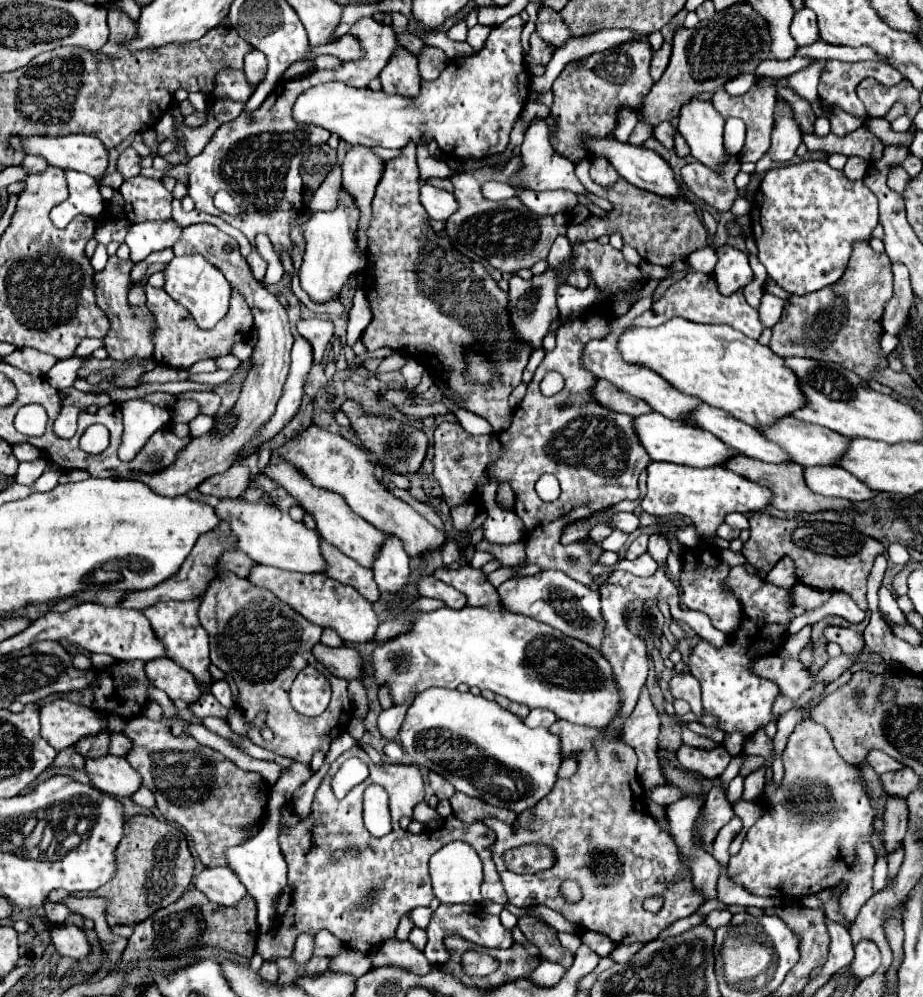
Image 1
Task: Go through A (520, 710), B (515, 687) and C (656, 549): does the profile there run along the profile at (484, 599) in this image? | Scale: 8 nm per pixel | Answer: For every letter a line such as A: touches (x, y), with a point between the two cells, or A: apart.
A: apart
B: touches (485, 608)
C: apart

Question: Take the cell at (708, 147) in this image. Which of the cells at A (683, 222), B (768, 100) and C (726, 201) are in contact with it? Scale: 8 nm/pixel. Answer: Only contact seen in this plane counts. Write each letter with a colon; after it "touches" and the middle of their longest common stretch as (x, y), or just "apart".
A: apart
B: touches (717, 110)
C: touches (711, 166)

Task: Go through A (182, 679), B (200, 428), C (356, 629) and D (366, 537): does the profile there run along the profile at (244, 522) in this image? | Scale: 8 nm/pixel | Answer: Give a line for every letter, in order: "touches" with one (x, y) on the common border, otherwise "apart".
A: apart
B: apart
C: touches (291, 570)
D: touches (319, 534)

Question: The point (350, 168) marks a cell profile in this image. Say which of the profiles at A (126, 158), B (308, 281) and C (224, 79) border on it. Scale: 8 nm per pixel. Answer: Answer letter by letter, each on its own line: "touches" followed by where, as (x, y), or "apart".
A: apart
B: touches (359, 218)
C: apart

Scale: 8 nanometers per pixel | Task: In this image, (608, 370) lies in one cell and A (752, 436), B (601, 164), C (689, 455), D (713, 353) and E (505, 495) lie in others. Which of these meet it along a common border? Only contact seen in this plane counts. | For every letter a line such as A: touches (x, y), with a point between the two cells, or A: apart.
A: touches (694, 412)
B: apart
C: touches (668, 417)
D: touches (655, 372)
E: apart

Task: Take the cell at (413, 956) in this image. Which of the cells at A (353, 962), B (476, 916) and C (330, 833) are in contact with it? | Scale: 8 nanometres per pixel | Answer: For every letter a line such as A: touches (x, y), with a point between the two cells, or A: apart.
A: touches (371, 959)
B: touches (426, 958)
C: touches (381, 944)

